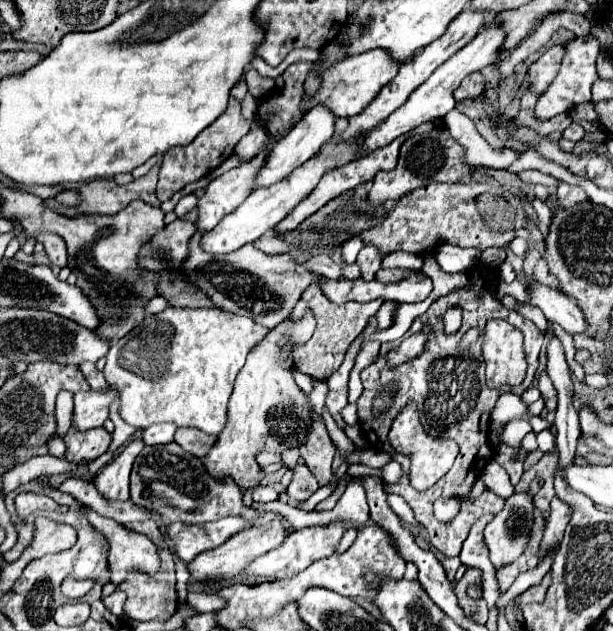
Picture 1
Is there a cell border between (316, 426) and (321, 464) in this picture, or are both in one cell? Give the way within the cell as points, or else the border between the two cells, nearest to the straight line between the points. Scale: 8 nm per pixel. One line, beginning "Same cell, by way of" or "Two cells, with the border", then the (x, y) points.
Same cell, by way of (325, 447)

